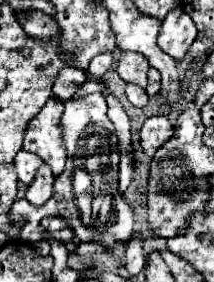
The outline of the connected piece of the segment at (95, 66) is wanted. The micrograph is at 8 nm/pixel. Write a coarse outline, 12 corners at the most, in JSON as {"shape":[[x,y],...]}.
{"shape":[[100,54],[92,58],[88,74],[104,76],[114,54]]}

